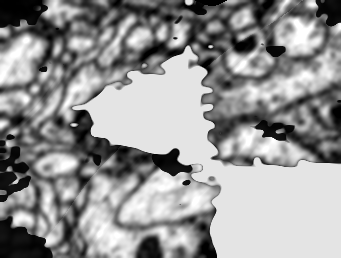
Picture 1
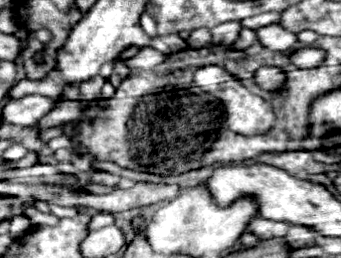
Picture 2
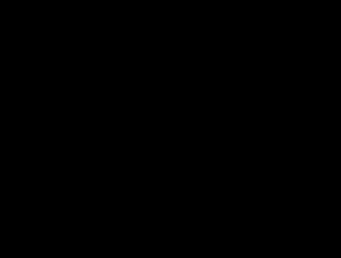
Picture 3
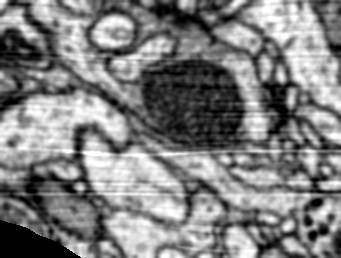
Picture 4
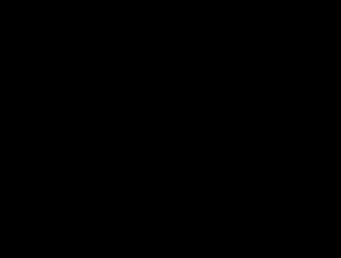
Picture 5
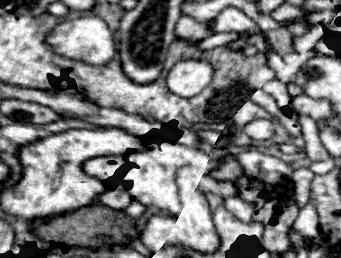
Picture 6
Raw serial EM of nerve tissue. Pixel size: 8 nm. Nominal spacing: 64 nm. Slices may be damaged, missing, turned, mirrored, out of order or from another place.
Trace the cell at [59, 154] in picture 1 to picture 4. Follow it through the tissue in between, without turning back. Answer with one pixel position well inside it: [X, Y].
[246, 160]

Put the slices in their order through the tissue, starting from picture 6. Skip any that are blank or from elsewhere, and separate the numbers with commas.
6, 1, 4, 2

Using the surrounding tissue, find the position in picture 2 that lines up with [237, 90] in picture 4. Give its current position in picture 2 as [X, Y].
[135, 106]

